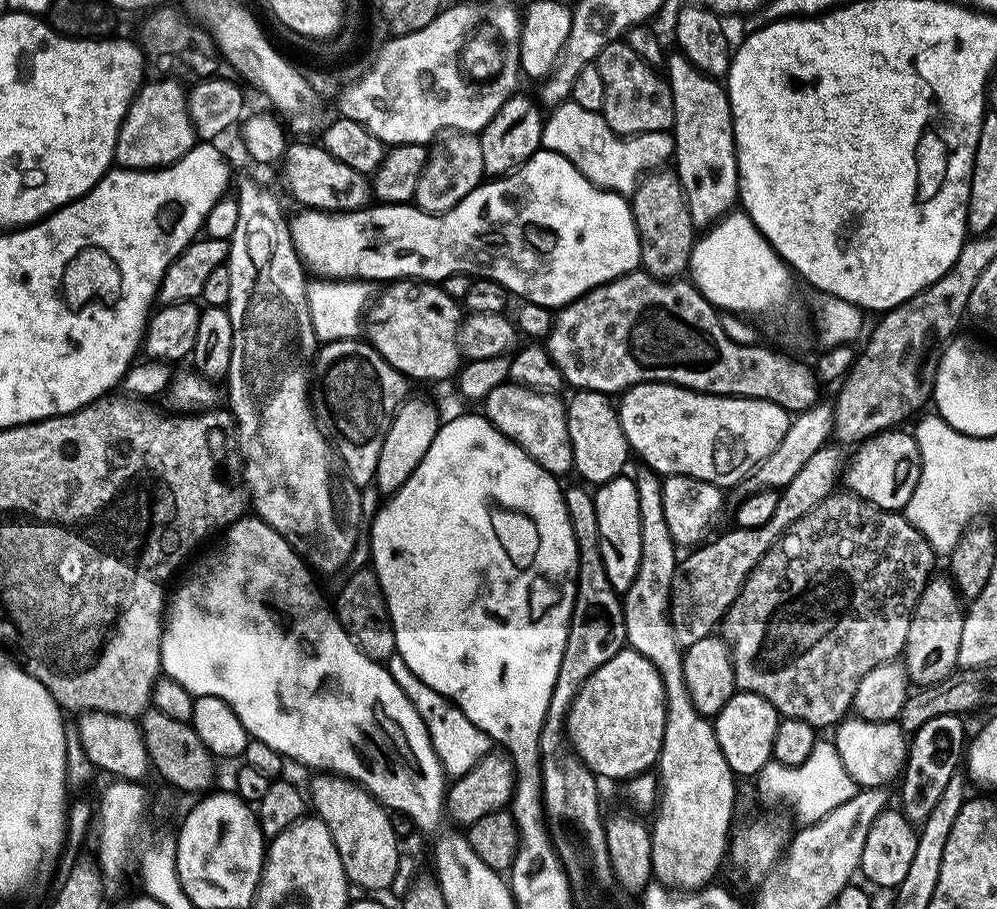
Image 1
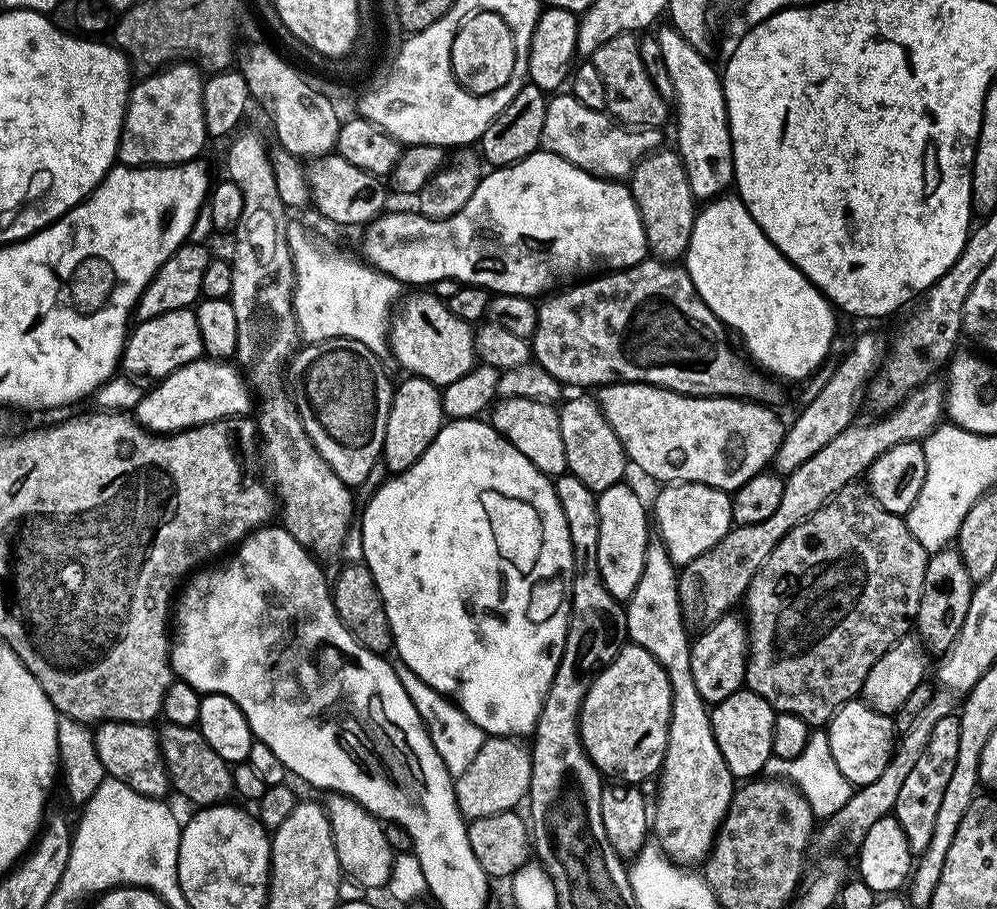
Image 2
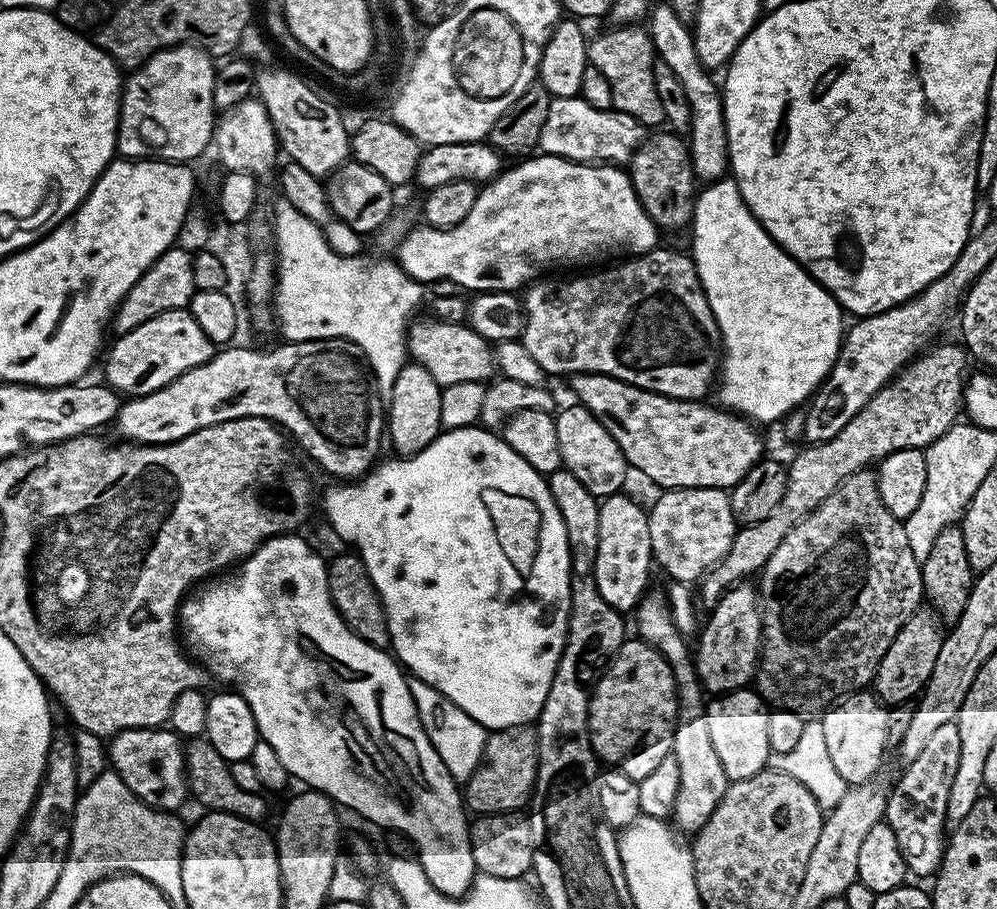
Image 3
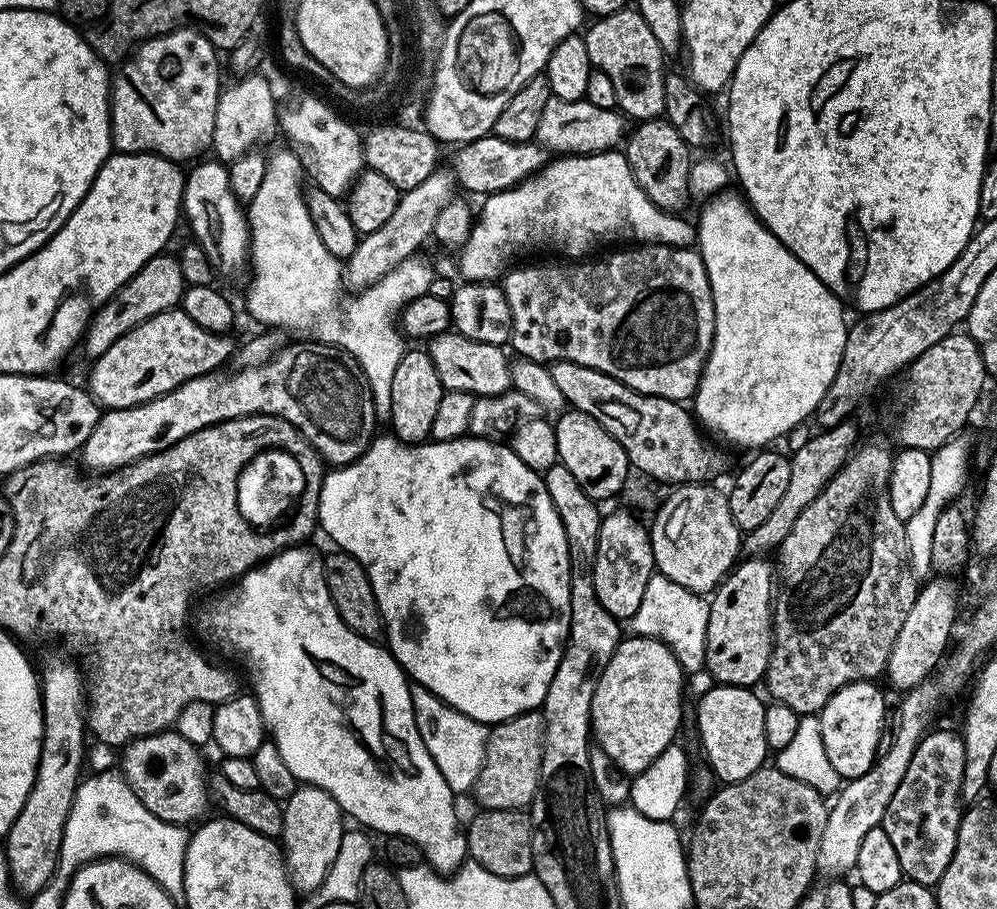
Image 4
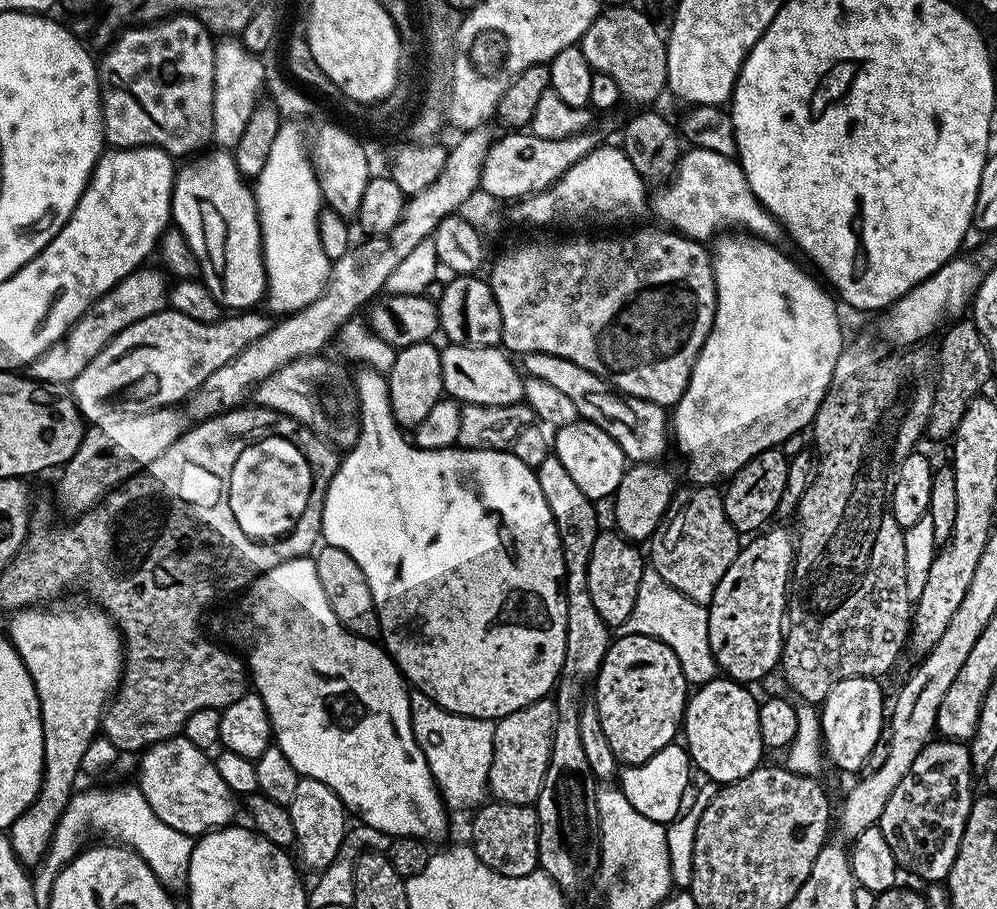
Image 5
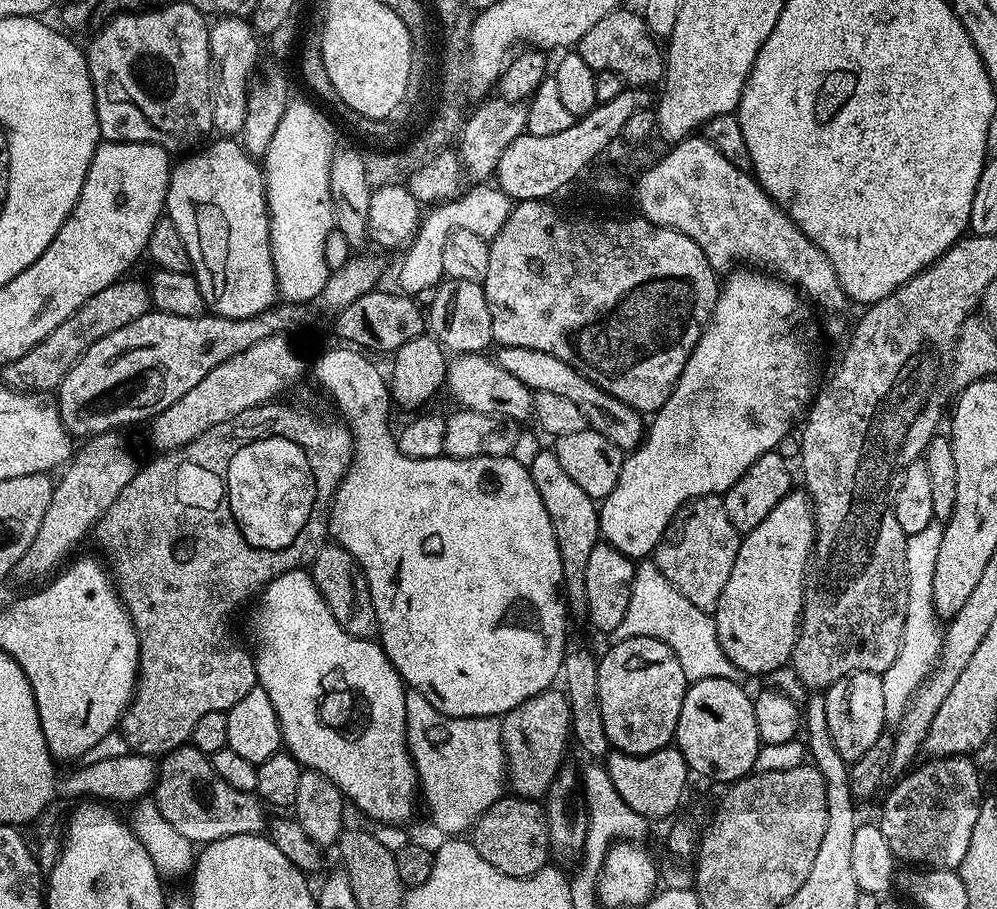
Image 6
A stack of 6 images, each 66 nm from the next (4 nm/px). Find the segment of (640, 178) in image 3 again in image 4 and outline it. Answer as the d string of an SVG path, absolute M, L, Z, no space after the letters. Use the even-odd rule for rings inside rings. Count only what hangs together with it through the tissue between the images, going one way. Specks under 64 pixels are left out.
M666 118L645 120L637 123L633 132L627 133L626 143L622 151L628 158L628 165L646 198L654 202L662 211L676 214L681 211L687 200L690 200L690 170L694 163L693 149L682 142L682 134L678 134L674 126L670 126Z

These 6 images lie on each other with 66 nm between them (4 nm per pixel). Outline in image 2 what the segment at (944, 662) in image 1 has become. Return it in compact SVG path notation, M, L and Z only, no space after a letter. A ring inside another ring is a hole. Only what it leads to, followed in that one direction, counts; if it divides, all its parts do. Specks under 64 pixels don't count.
M955 546L929 555L926 562L926 578L922 582L922 598L914 621L915 635L929 653L943 654L952 645L954 638L958 638L958 630L962 630L966 610L970 610L973 587L974 581L967 573L962 554Z

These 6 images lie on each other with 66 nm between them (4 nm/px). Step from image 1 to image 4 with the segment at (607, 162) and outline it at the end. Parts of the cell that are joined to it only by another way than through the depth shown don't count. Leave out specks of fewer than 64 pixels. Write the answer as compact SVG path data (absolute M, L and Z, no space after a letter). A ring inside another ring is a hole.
M553 95L542 110L535 143L552 154L591 156L597 152L610 152L625 139L624 123L625 117L616 108L602 110L602 106L594 106L586 99L563 100Z

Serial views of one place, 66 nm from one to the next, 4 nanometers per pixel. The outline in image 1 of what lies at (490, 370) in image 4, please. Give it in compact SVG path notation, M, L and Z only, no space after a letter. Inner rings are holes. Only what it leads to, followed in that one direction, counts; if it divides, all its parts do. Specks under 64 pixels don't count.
M398 280L385 288L366 313L366 336L368 332L367 339L376 353L409 381L455 377L462 367L458 339L462 308L458 300L432 282Z

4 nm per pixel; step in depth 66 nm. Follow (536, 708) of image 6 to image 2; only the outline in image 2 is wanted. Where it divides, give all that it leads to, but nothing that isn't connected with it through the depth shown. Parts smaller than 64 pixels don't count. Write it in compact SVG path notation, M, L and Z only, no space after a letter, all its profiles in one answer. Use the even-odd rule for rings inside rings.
M488 736L484 741L482 750L478 750L478 754L474 757L474 762L470 762L470 766L466 766L466 770L462 770L462 774L455 777L450 793L451 799L454 801L456 808L460 815L464 817L465 821L471 822L478 818L490 818L490 814L502 814L503 812L510 812L519 809L525 803L528 787L530 786L530 770L532 769L532 754L527 743L521 742L519 739L510 736Z

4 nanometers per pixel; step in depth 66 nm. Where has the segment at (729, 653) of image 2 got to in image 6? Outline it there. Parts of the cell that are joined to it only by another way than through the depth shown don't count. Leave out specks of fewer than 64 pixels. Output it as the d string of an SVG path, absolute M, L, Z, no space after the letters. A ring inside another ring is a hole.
M793 490L787 492L782 498L782 502L778 502L778 506L774 506L774 510L770 510L770 514L766 514L766 518L752 532L747 533L741 539L740 549L738 550L738 558L734 558L734 570L730 570L730 579L727 580L722 594L718 598L718 606L714 613L716 629L718 630L718 642L722 646L722 654L726 654L726 658L730 658L730 662L734 662L734 666L738 666L738 670L745 677L747 676L764 676L767 672L776 672L780 667L787 665L792 658L792 651L796 645L796 634L800 623L800 611L804 608L804 578L808 571L810 563L810 553L816 538L816 518L812 514L812 502L808 499L808 493L804 490Z

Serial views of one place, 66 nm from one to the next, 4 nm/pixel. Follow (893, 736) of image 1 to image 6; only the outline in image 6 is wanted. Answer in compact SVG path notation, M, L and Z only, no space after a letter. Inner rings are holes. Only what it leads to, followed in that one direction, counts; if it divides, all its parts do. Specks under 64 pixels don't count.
M851 672L840 676L838 682L834 682L823 693L826 702L826 722L830 726L830 738L834 738L834 746L838 754L846 761L854 761L862 758L874 742L878 742L880 736L885 735L886 721L884 718L884 703L882 702L882 679L874 672Z

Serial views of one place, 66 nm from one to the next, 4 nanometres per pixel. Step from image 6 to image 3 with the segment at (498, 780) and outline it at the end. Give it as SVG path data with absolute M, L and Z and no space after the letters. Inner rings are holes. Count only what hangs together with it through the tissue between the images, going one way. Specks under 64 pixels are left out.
M408 676L408 689L414 698L418 718L426 730L426 738L430 738L434 750L438 750L438 758L442 758L446 770L450 770L450 774L457 782L467 782L480 765L490 735L489 729L484 728L474 718L470 718L466 710L454 706L454 702L450 702L450 698L434 690L434 686L422 682L416 676Z

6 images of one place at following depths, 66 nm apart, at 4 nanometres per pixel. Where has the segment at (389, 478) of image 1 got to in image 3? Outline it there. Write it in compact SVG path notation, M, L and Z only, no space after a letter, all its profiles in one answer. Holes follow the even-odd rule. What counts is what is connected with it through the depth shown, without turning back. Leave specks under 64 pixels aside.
M409 362L398 370L398 378L394 382L394 390L386 404L386 440L392 443L397 457L413 456L430 442L434 442L442 429L442 386L434 382L434 374L426 370L426 366Z

